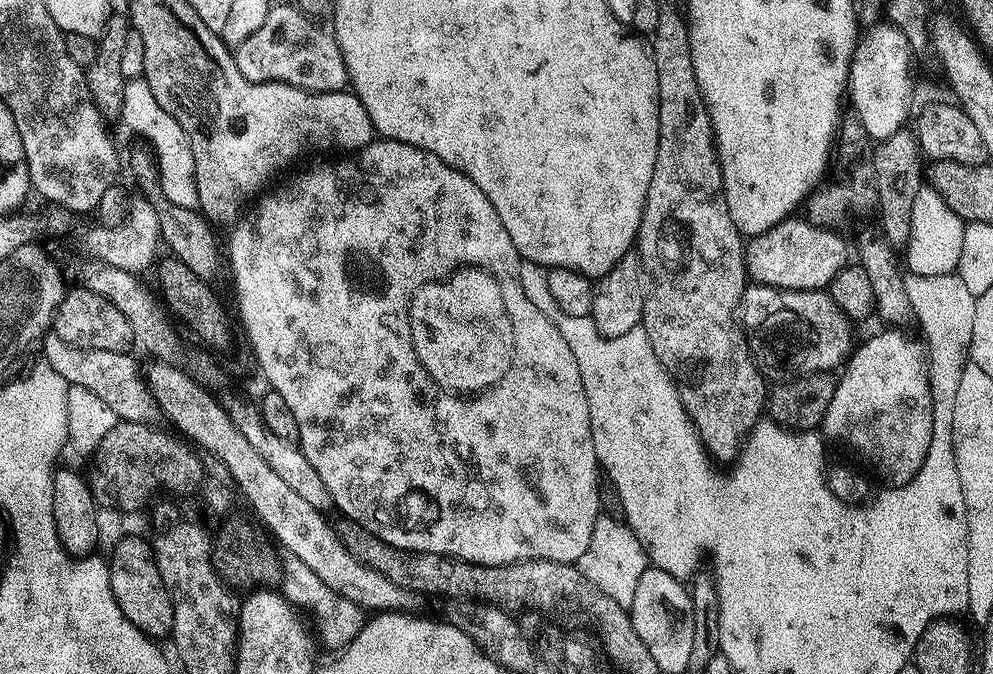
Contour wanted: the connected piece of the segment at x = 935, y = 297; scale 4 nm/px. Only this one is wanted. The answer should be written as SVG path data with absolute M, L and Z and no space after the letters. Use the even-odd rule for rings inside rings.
M907 273L904 276L906 294L909 295L913 319L920 324L921 337L925 349L936 346L932 340L940 340L940 362L928 361L928 381L930 384L950 384L950 396L957 395L962 370L970 360L974 317L977 314L976 296L967 289L959 273L948 275L922 277ZM934 368L940 368L940 380L934 380Z

